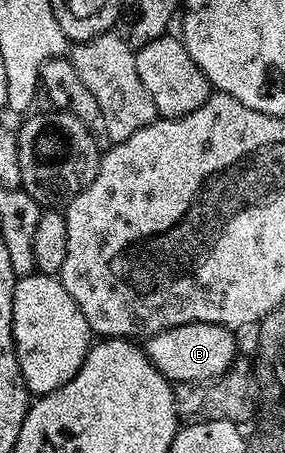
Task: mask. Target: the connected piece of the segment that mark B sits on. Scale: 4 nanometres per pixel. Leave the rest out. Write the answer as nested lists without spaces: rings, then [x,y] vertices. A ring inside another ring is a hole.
[[[194,322],[186,326],[174,326],[170,330],[162,330],[156,336],[147,337],[143,349],[152,365],[170,382],[200,384],[203,380],[213,380],[232,367],[238,356],[236,340],[232,336],[235,336],[233,329]]]

